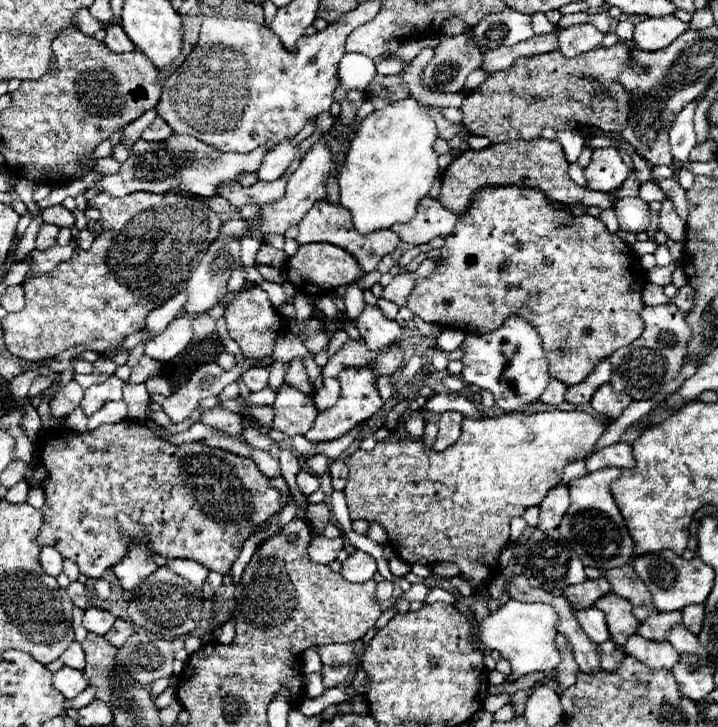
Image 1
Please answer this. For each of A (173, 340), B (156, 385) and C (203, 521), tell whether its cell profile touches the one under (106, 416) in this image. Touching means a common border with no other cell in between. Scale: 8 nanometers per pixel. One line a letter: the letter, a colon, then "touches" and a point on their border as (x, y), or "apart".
A: apart
B: apart
C: touches (106, 423)

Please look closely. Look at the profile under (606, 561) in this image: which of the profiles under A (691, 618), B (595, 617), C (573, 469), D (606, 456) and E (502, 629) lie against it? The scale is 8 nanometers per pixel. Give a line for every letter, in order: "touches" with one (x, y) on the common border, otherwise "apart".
A: apart
B: apart
C: touches (577, 477)
D: touches (605, 467)
E: apart

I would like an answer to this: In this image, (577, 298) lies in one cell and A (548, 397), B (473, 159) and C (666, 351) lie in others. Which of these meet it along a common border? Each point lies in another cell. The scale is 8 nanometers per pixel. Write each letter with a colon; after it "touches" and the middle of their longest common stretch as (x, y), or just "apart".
A: touches (560, 381)
B: touches (517, 185)
C: touches (635, 337)

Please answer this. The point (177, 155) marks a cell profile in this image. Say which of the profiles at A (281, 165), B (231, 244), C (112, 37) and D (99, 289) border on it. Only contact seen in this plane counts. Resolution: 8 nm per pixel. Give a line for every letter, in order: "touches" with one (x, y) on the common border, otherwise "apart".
A: touches (261, 161)
B: apart
C: apart
D: touches (149, 192)

